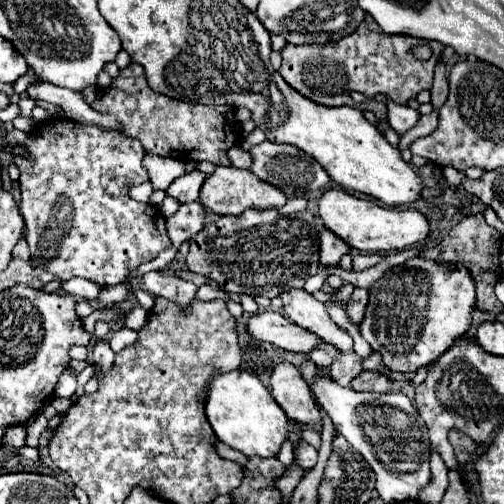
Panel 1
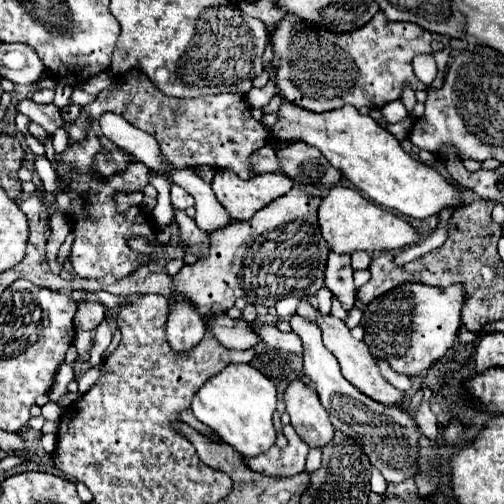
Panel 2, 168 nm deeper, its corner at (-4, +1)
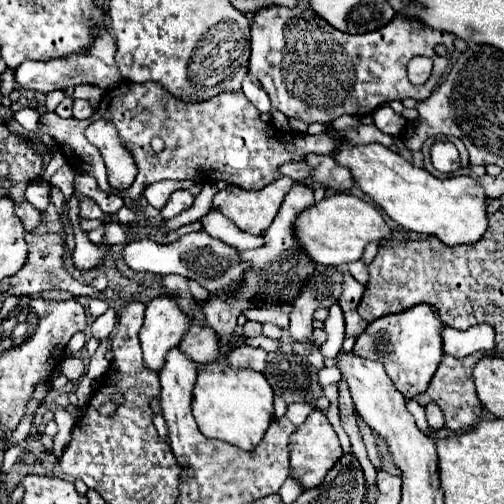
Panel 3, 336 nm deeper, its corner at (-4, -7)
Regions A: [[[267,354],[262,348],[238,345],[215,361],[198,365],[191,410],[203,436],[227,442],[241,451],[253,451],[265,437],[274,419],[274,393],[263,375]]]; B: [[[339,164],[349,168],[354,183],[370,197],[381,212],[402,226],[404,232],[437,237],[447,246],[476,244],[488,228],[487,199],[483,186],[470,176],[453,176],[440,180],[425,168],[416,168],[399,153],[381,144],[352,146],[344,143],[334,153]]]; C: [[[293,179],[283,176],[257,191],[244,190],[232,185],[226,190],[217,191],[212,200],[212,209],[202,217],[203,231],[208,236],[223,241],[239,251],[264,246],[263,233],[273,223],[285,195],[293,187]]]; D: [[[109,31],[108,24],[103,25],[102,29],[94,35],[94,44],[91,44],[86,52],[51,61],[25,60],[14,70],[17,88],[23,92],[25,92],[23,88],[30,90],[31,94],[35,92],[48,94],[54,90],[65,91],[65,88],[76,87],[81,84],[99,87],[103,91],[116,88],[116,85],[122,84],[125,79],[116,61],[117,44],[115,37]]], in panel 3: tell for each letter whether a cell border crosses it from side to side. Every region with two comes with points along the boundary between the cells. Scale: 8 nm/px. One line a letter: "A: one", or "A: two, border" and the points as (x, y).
A: two, border (226, 355), (227, 362), (232, 367), (250, 367), (262, 373)
B: one
C: two, border (212, 209), (220, 211), (248, 233), (262, 235)
D: one

